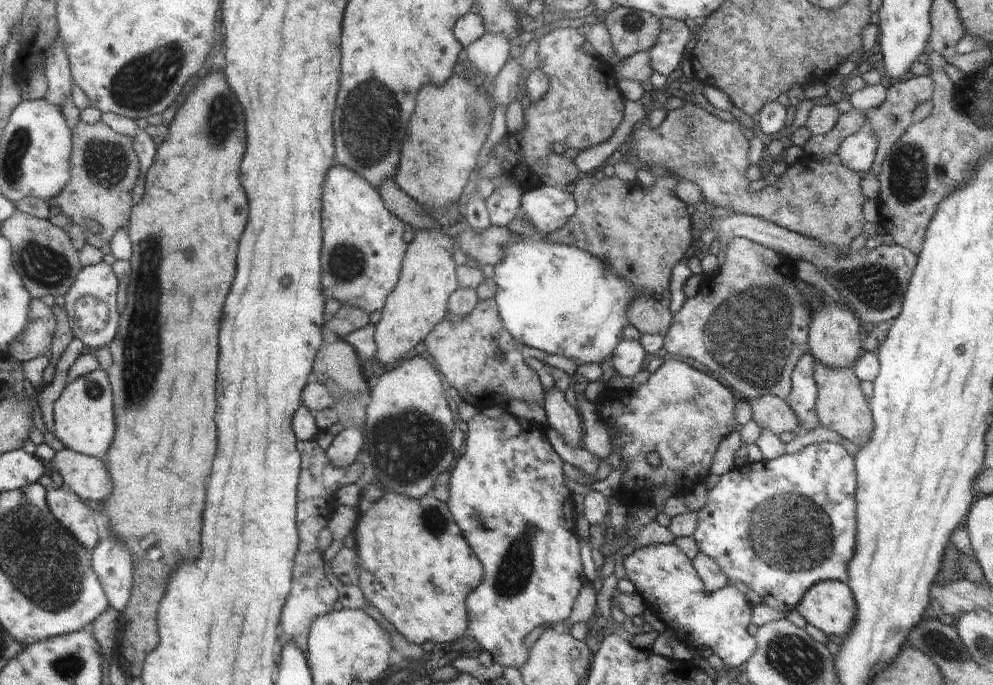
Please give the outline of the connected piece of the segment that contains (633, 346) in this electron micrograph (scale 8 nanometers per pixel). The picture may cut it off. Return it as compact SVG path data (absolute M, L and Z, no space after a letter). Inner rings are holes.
M622 338L610 358L619 378L626 379L644 366L646 351L638 339Z

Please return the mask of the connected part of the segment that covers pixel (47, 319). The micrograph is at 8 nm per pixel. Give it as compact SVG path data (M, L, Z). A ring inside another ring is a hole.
M35 299L31 306L31 320L27 330L11 346L11 354L18 360L30 362L38 356L50 355L50 348L58 330L58 318L51 306Z

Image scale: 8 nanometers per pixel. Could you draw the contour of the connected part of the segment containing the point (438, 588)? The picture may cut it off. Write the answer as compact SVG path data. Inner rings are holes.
M384 492L368 512L360 516L354 533L354 548L359 558L355 582L361 588L366 603L378 608L408 642L420 645L427 640L433 643L454 642L466 634L470 624L467 598L482 585L486 571L466 542L446 502L437 499L432 492L418 500Z

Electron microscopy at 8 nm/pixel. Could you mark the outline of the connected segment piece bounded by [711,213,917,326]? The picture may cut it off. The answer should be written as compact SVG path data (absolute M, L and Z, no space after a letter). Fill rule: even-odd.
M737 213L729 218L717 219L711 223L711 228L716 231L722 248L725 248L729 238L744 237L770 247L773 251L779 251L783 255L791 255L794 261L811 262L840 292L840 296L846 298L846 304L858 316L859 321L874 326L884 320L892 320L900 314L904 292L908 288L908 280L917 263L917 256L910 249L896 243L890 246L880 244L873 249L863 248L860 251L853 250L844 254L834 245L823 245L819 240L790 232L787 228L752 215Z

